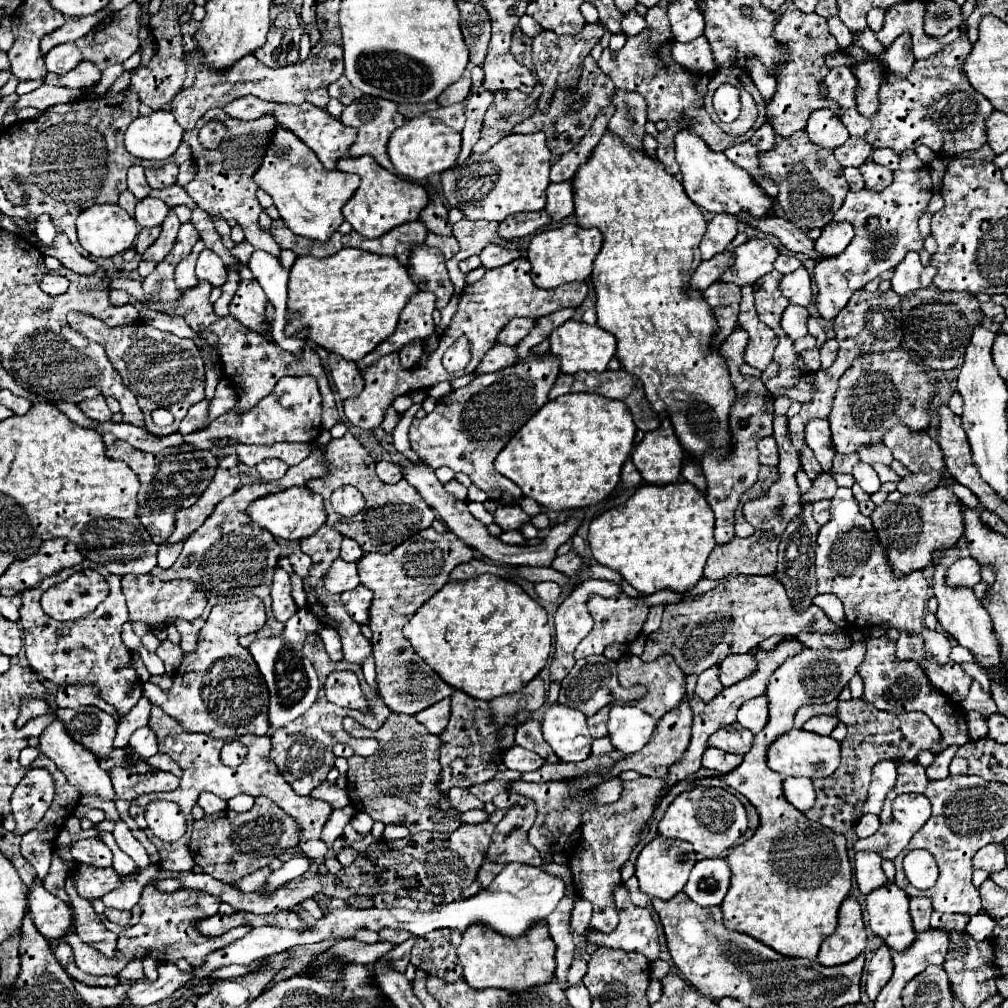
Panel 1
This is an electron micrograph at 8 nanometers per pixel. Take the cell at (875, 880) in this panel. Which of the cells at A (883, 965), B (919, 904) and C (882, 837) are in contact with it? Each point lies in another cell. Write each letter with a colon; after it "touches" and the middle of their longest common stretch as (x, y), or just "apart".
A: apart
B: apart
C: touches (871, 851)

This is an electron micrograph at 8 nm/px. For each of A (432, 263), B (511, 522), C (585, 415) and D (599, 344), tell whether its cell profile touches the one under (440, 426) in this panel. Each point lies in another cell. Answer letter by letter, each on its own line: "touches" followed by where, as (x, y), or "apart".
A: apart
B: touches (507, 504)
C: touches (508, 442)
D: touches (558, 360)

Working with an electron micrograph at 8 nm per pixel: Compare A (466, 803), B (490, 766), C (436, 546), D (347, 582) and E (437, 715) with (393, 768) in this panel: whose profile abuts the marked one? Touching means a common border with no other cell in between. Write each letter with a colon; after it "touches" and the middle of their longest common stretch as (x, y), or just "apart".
A: touches (450, 805)
B: touches (440, 768)
C: touches (403, 713)
D: apart
E: touches (425, 727)

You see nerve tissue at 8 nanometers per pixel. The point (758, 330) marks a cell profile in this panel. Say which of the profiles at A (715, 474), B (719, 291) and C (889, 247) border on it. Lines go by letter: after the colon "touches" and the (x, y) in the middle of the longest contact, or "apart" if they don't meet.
A: touches (746, 343)
B: touches (739, 306)
C: apart

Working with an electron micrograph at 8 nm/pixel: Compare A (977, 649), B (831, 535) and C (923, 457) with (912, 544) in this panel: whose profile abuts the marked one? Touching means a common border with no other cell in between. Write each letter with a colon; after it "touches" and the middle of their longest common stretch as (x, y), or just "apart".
A: touches (938, 549)
B: touches (886, 552)
C: touches (923, 492)

